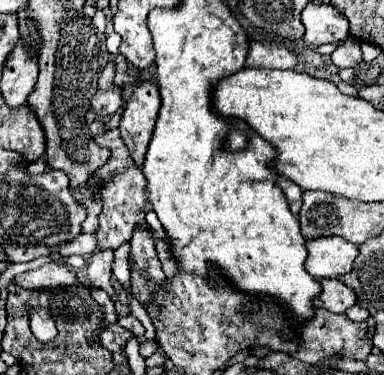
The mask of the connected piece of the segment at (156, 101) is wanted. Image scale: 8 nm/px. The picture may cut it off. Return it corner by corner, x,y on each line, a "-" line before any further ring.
143,81
131,93
127,107
121,115
119,131
137,167
143,165
159,107
161,107
161,97
157,85
153,85
151,81

